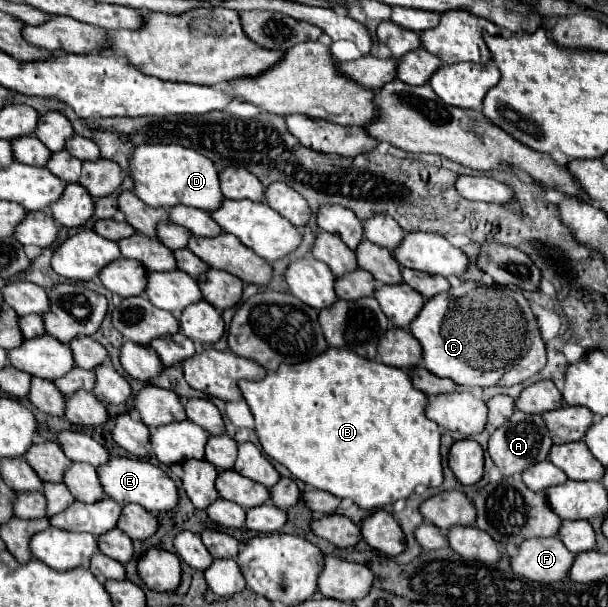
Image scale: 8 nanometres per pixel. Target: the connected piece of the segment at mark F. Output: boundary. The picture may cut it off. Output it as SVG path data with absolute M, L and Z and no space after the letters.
M557 536L533 538L523 540L517 554L511 556L511 570L527 580L555 582L567 576L573 558L575 554L571 554Z

